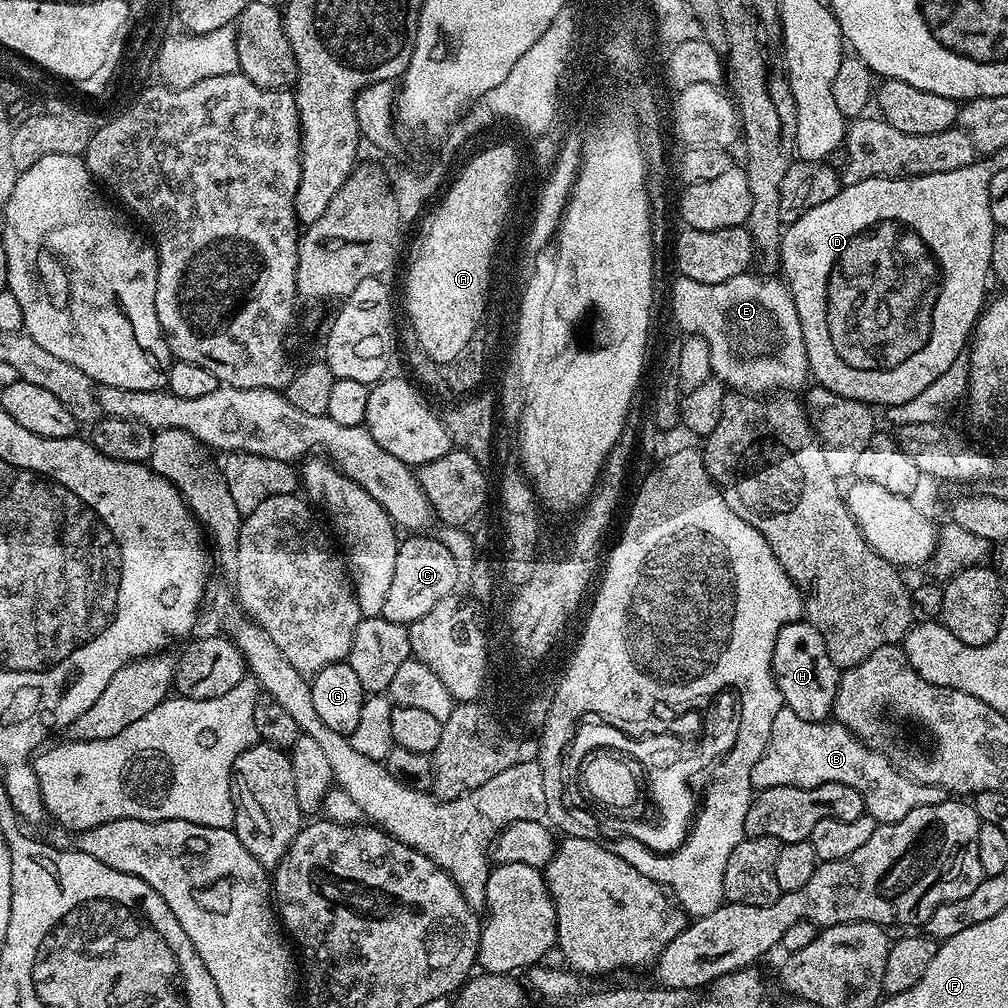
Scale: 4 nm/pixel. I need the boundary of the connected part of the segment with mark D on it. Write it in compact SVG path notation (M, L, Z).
M950 170L946 174L910 176L899 180L870 178L857 184L841 187L840 192L834 198L830 198L830 202L822 202L822 206L814 206L814 210L806 210L806 214L802 214L802 218L798 218L793 224L787 225L783 229L780 237L780 268L782 269L782 273L784 272L785 277L783 276L783 279L788 285L788 291L792 293L792 301L798 310L798 318L802 322L802 334L804 335L806 354L808 355L808 370L814 377L814 380L816 376L815 383L819 387L828 388L834 394L860 400L863 404L869 406L877 406L876 404L891 406L901 404L902 402L910 402L910 398L918 398L918 394L922 394L922 390L926 390L926 386L930 386L930 382L934 382L934 378L942 378L942 374L946 374L946 370L950 370L950 366L954 366L954 362L965 351L966 345L969 343L970 337L973 335L976 327L976 321L980 319L980 314L986 307L984 295L988 292L988 280L990 284L990 273L992 270L990 250L992 249L994 234L997 230L996 223L993 222L992 215L990 214L990 194L986 191L986 179L982 170L970 170L968 172Z

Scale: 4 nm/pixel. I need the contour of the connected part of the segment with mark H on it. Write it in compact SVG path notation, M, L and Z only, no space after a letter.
M799 620L794 623L784 624L775 639L774 650L772 651L772 674L776 680L779 692L784 695L784 703L798 718L807 720L828 720L833 715L832 707L836 701L837 687L840 684L840 669L833 659L816 627L806 620Z

